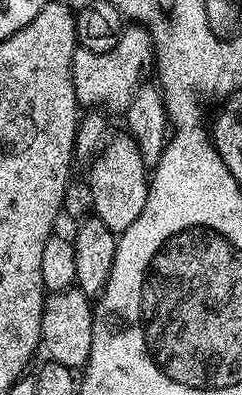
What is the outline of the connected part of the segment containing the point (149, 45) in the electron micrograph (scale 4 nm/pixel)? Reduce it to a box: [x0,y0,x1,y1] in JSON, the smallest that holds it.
[71,23,154,111]

